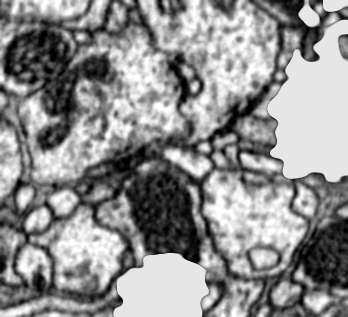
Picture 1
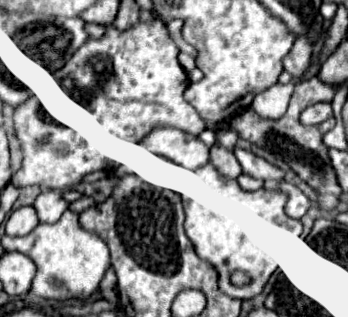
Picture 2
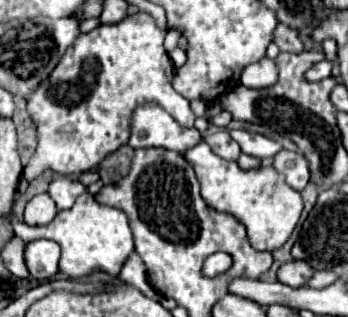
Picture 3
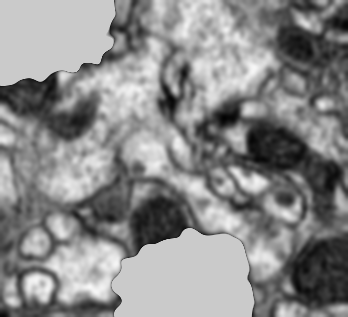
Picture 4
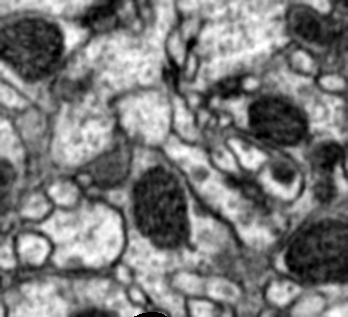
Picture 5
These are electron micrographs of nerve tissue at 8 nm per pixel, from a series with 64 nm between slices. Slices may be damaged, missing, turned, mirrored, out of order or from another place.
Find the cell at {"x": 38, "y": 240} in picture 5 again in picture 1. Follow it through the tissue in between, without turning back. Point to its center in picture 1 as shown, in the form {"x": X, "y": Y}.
{"x": 36, "y": 266}

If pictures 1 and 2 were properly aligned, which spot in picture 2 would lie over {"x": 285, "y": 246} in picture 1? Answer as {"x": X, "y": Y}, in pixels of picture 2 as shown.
{"x": 261, "y": 270}

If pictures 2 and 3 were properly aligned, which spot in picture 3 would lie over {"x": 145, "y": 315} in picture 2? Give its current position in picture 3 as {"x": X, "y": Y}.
{"x": 171, "y": 287}

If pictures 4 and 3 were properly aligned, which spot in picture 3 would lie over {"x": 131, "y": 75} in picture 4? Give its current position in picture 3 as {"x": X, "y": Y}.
{"x": 133, "y": 42}

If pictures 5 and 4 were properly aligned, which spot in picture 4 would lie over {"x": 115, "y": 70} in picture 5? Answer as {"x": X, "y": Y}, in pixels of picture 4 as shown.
{"x": 110, "y": 103}

